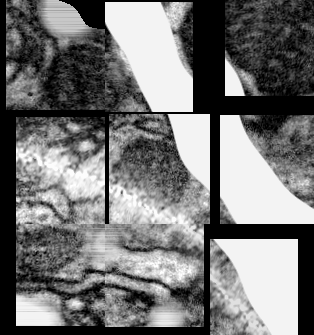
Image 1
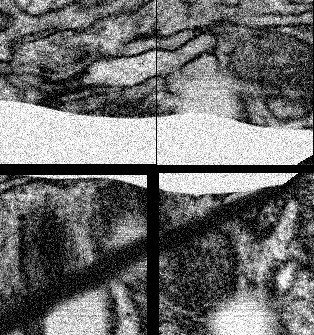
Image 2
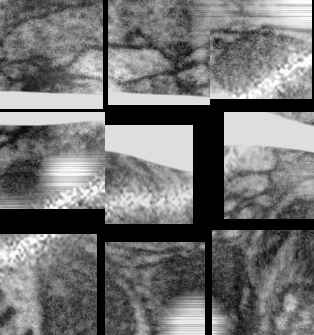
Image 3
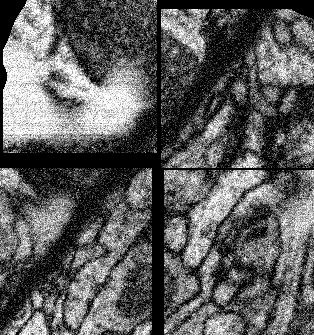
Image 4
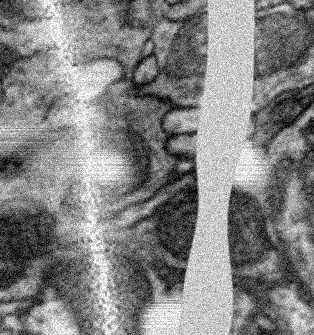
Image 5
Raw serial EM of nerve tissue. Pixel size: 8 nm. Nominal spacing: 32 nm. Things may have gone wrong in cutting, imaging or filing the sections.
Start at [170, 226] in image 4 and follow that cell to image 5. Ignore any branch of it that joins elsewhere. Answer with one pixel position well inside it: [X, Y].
[145, 70]

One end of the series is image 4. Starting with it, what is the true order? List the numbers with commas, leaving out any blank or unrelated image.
4, 1, 2, 3, 5

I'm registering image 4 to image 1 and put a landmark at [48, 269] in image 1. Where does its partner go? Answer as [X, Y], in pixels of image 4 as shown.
[174, 300]

